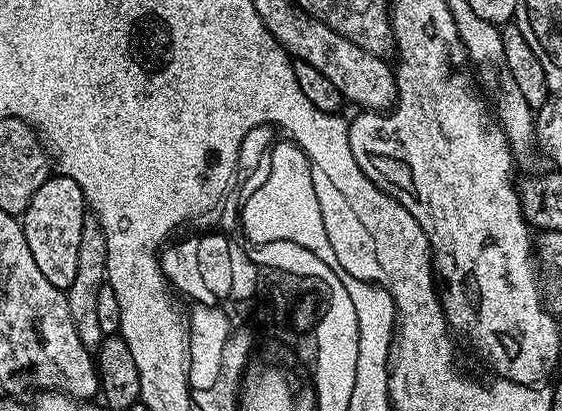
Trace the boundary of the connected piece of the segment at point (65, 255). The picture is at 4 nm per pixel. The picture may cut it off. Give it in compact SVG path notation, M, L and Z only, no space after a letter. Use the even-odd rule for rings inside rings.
M50 175L31 195L31 203L23 214L21 229L27 239L27 247L31 247L31 256L39 271L55 287L68 291L71 283L75 283L75 266L79 263L79 238L83 232L83 215L87 212L85 196L75 183L75 179L64 175Z

